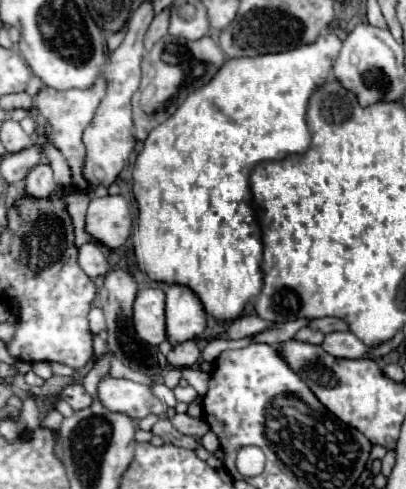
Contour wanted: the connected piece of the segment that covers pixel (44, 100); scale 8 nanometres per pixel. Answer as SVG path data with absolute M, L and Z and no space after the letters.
M99 78L97 80L97 86L89 88L89 90L65 90L65 92L59 92L59 90L53 90L53 88L43 88L39 94L37 94L37 100L35 100L35 106L39 108L39 112L47 118L47 122L51 122L53 126L53 132L51 132L51 142L63 152L69 168L71 168L71 176L73 176L73 182L79 190L91 190L91 184L85 180L83 176L83 166L85 166L85 146L83 146L83 132L85 128L89 126L101 98L105 94L105 80Z

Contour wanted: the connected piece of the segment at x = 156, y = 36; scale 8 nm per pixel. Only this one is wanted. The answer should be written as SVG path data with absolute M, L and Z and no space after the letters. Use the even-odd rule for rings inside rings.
M169 8L157 14L157 18L149 24L149 32L145 36L145 50L151 50L151 46L167 34L167 28L169 28Z

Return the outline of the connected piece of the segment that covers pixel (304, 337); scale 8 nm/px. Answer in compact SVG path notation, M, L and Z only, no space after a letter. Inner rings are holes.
M301 328L295 334L295 340L299 342L309 342L309 344L321 344L323 342L323 334L319 330L311 330L311 328Z

